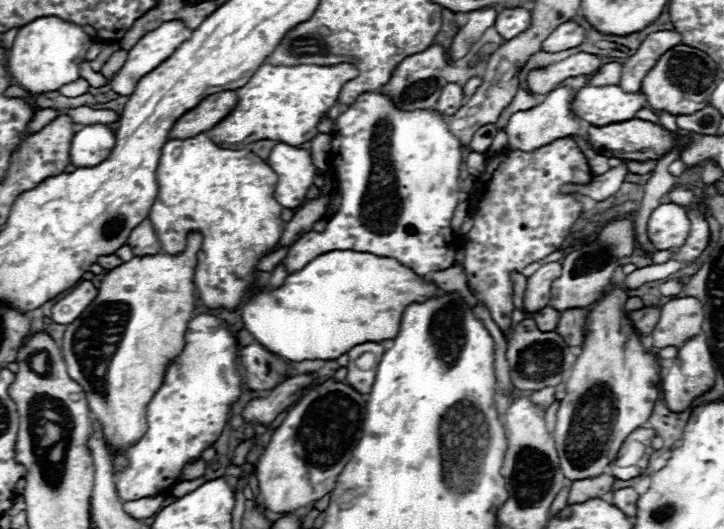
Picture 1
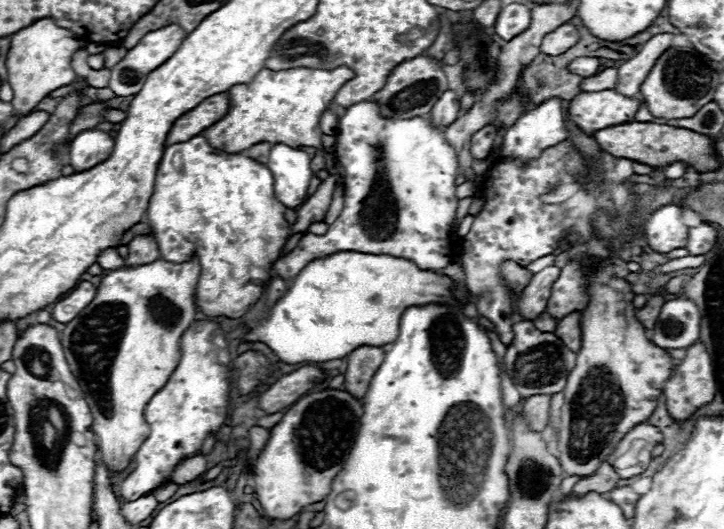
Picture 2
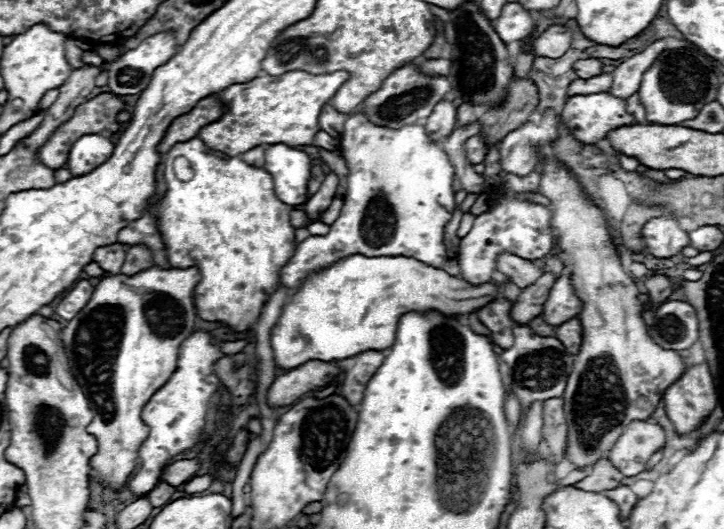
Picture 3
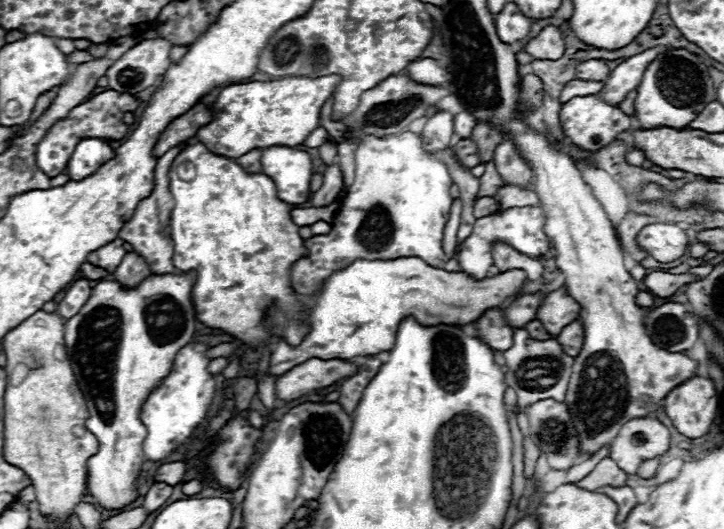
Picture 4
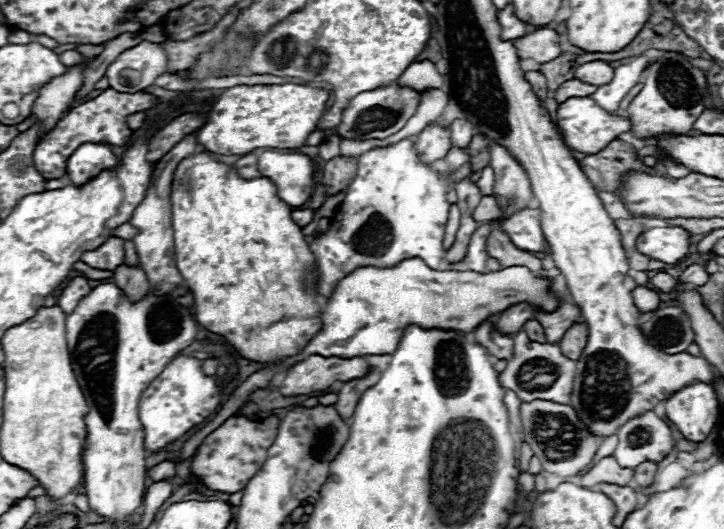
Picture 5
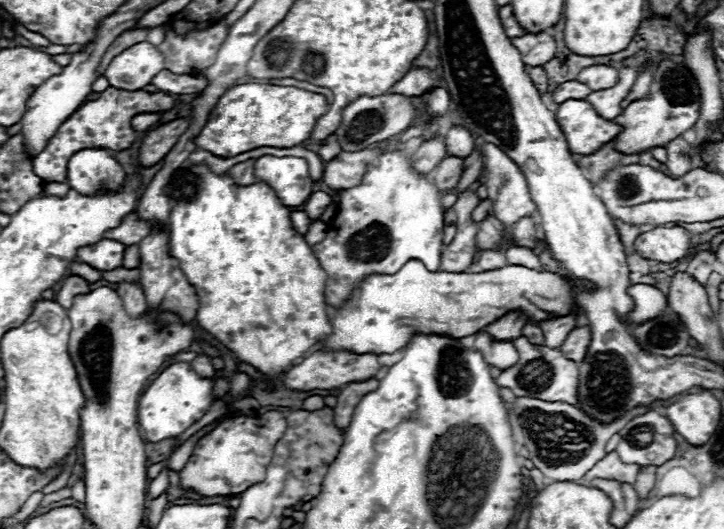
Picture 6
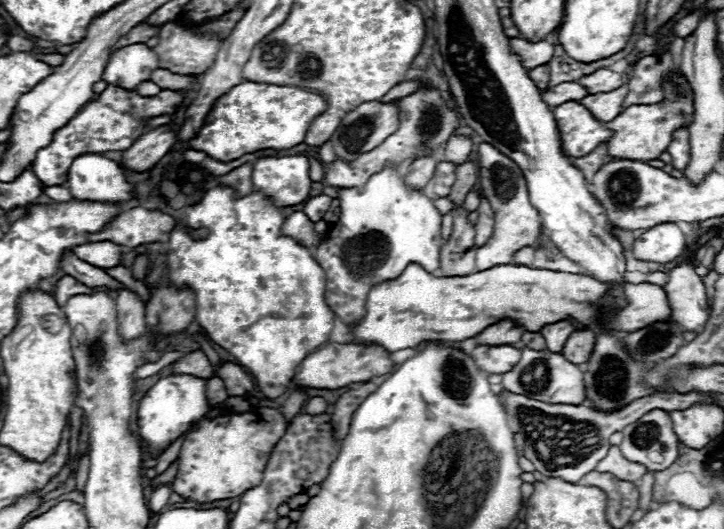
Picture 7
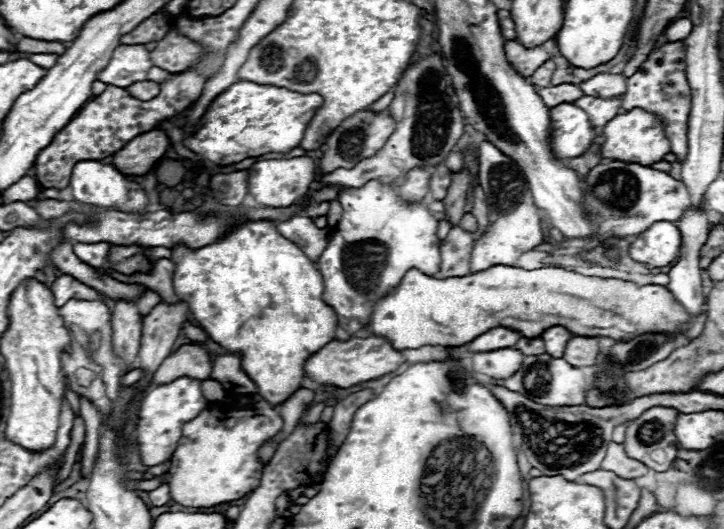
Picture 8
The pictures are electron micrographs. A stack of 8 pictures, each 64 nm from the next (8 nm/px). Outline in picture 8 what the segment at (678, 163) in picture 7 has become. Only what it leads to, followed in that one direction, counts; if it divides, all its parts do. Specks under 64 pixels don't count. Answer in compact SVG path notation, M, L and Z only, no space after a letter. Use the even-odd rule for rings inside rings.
M668 42L662 44L658 50L654 50L648 60L638 68L634 76L626 80L626 94L622 98L622 108L632 110L632 108L644 108L646 112L652 112L664 120L664 134L668 136L670 142L670 152L678 156L678 162L684 162L688 154L688 112L690 112L690 100L692 100L692 90L686 78L686 42Z

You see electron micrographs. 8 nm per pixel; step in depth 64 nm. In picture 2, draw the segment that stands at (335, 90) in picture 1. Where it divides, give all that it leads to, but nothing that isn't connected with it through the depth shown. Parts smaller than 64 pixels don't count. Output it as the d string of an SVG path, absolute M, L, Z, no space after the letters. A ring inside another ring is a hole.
M340 66L336 70L290 68L280 72L262 68L250 84L236 84L228 90L228 114L206 128L202 136L212 148L232 154L248 150L252 144L260 142L288 144L292 148L314 146L316 149L323 149L320 142L322 130L318 128L318 120L334 100L336 92L342 88L342 84L350 78L354 78L354 72L346 66Z

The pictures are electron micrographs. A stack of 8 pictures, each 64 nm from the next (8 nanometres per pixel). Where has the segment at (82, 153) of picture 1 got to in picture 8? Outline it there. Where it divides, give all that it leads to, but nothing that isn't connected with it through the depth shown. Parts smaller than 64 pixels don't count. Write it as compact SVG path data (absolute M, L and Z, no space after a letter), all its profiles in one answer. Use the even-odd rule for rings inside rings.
M82 160L74 166L72 176L70 176L70 190L76 202L80 204L90 204L96 208L116 208L120 212L148 212L148 196L144 194L144 190L128 180L126 176L122 176L114 166L104 164L100 160Z

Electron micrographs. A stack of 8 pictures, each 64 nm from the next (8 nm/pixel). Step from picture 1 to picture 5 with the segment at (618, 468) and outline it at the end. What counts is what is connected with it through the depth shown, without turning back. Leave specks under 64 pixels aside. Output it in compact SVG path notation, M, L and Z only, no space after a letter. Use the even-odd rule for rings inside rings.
M652 410L628 420L616 434L618 446L614 458L622 468L636 468L646 460L662 462L674 448L670 426Z

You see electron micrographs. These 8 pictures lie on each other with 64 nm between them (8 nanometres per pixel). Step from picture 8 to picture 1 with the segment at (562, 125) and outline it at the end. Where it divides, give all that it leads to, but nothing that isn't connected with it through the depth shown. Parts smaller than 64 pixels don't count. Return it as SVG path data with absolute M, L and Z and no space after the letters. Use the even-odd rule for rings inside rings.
M584 86L578 90L572 110L590 126L604 126L620 120L632 120L640 108L648 106L644 94L628 94L620 86Z

